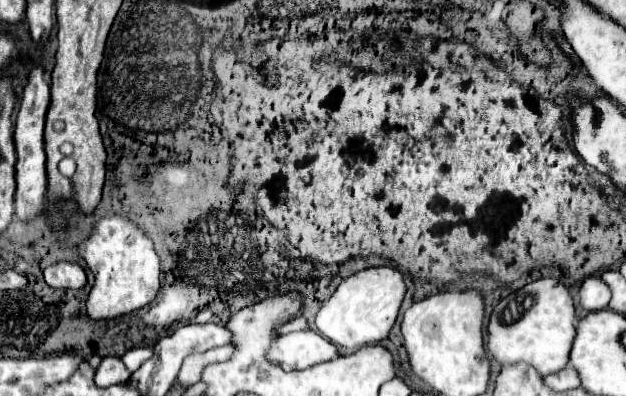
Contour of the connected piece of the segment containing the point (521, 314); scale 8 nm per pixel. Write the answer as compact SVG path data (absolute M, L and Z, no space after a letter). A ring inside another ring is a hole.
M541 277L499 301L499 305L493 309L489 319L487 349L489 349L489 355L501 365L523 361L537 367L537 371L541 371L541 375L545 377L549 373L561 371L569 363L569 351L571 351L573 339L575 339L575 303L573 303L573 297L569 295L569 289L557 279Z

